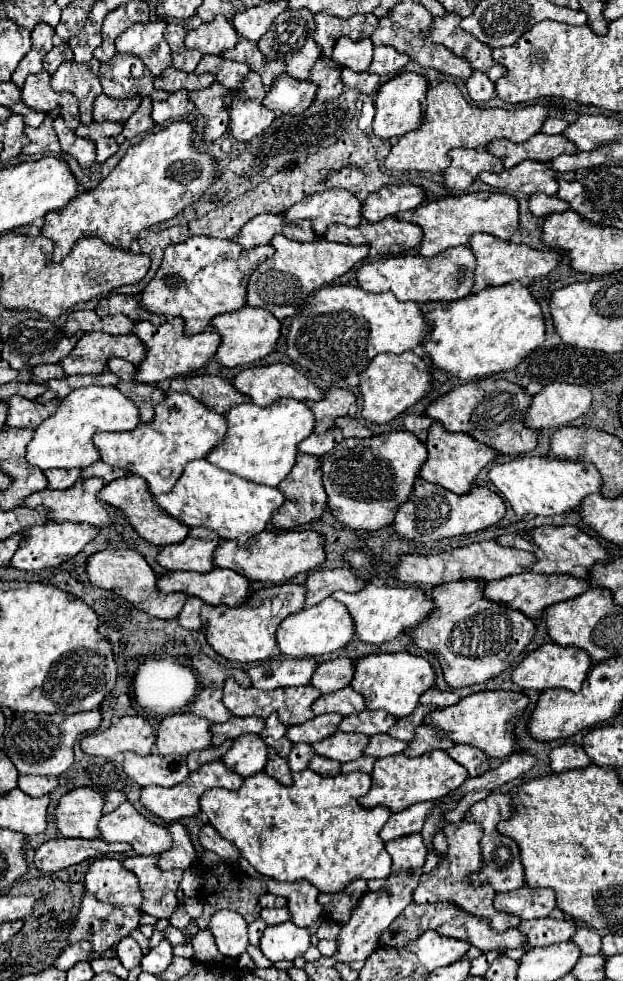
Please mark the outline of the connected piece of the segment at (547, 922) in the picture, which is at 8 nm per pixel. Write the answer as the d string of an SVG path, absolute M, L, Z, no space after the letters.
M538 918L538 920L520 922L518 930L528 938L528 944L534 948L534 946L550 946L570 940L572 934L576 932L576 924L572 920Z

